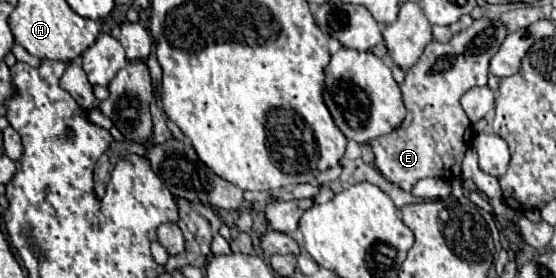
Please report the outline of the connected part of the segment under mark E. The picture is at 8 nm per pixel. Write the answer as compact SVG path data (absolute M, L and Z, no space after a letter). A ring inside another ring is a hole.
M479 18L471 24L471 28L465 28L463 32L453 36L447 44L441 44L437 40L427 44L419 62L407 70L405 82L401 84L401 94L403 94L403 102L407 108L407 118L401 122L401 126L397 130L393 130L387 136L379 136L371 142L371 148L375 146L375 150L373 150L375 168L379 168L379 172L389 182L401 186L403 190L411 190L419 178L435 176L435 178L451 180L451 178L461 176L461 160L471 146L473 128L471 128L467 114L463 112L463 108L459 104L459 98L463 96L463 92L471 90L473 86L485 86L487 84L489 60L499 50L505 36L507 36L507 28L503 26L503 22L499 18L495 18L495 20Z

